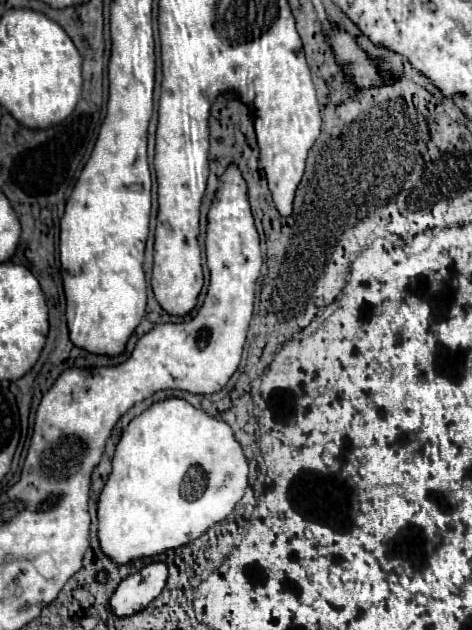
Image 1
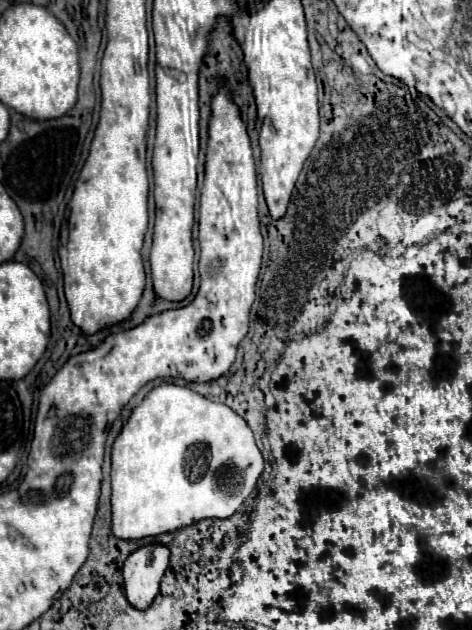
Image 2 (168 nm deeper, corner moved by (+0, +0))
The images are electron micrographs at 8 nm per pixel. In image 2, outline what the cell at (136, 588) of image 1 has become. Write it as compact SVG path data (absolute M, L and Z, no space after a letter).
M148 546L136 550L124 562L124 594L134 608L144 610L154 602L168 568L168 556L166 546Z

